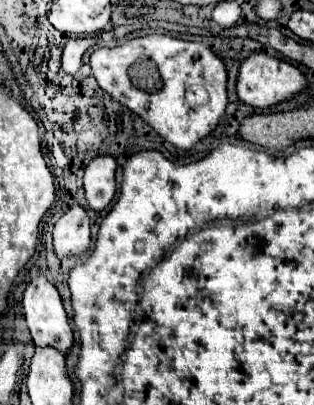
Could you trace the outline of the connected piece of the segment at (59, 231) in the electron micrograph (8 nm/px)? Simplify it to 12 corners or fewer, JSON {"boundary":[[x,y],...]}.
{"boundary":[[74,204],[54,226],[54,254],[90,248],[90,220]]}

